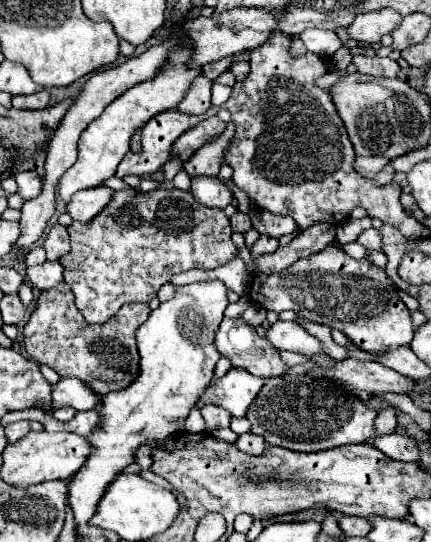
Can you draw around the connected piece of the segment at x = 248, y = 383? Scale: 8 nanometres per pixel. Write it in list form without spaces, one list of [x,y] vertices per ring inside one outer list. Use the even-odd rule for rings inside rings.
[[[231,368],[209,390],[205,390],[197,408],[201,408],[207,402],[215,402],[215,404],[227,408],[233,416],[245,418],[249,406],[253,404],[253,400],[259,394],[259,390],[263,388],[263,384],[265,384],[263,378],[253,376],[247,370]]]

